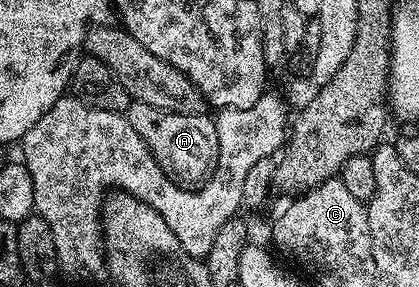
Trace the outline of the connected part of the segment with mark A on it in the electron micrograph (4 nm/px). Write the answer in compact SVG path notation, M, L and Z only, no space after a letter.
M132 102L126 111L126 117L134 132L138 132L140 139L148 146L156 163L177 183L199 183L216 169L216 161L220 155L218 132L215 121L207 113L169 114L150 104Z

